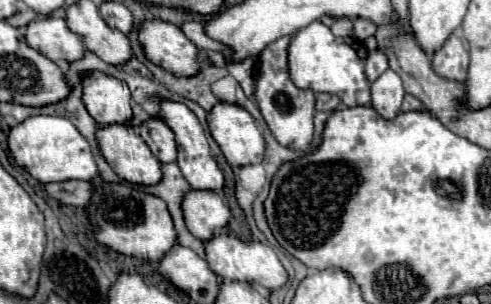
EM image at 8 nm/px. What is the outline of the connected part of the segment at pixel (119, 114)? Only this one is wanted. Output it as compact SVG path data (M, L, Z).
M99 70L83 74L81 100L101 126L123 124L131 118L131 94L127 84Z

